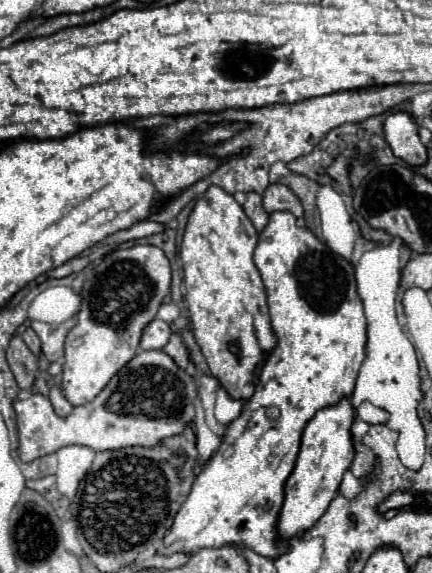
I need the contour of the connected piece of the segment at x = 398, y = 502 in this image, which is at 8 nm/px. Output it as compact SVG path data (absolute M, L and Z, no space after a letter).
M396 492L396 494L392 494L392 496L388 496L382 504L380 504L380 512L386 512L386 510L390 510L390 508L404 508L404 506L408 506L408 504L412 504L414 502L414 494L410 494L410 492Z

